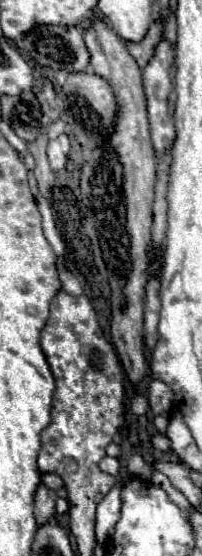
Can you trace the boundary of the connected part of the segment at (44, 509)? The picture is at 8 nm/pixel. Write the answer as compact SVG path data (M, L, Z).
M39 483L35 493L35 519L39 525L47 523L49 517L55 513L55 499L57 499L57 491Z

